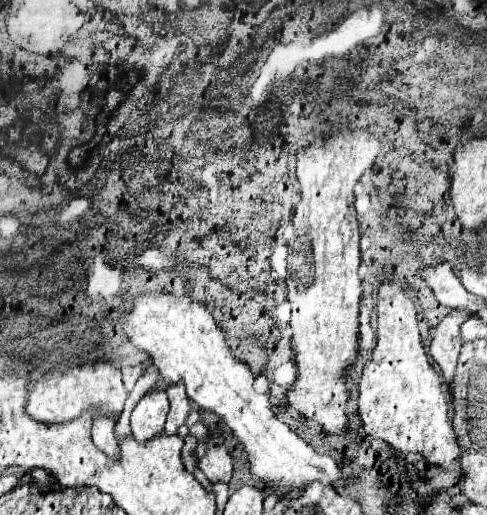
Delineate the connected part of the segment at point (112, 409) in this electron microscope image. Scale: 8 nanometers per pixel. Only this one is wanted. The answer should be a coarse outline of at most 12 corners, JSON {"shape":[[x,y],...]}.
{"shape":[[103,361],[39,379],[25,413],[61,425],[93,411],[95,445],[121,457],[127,391]]}

